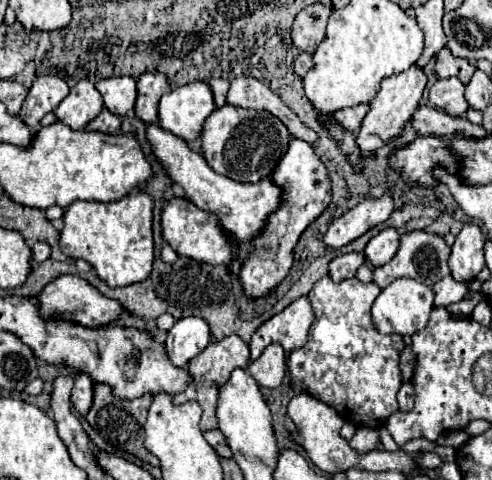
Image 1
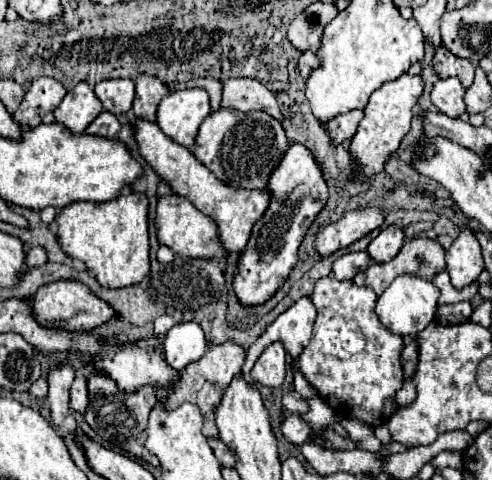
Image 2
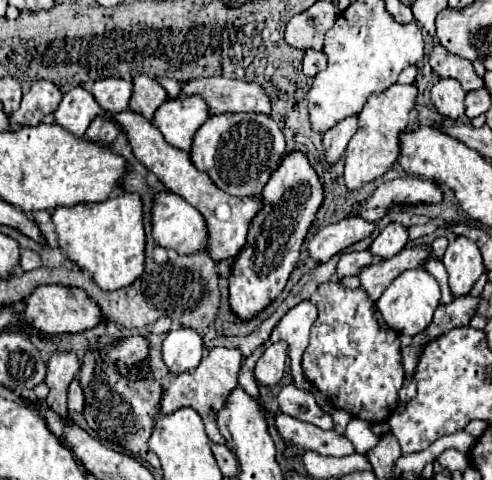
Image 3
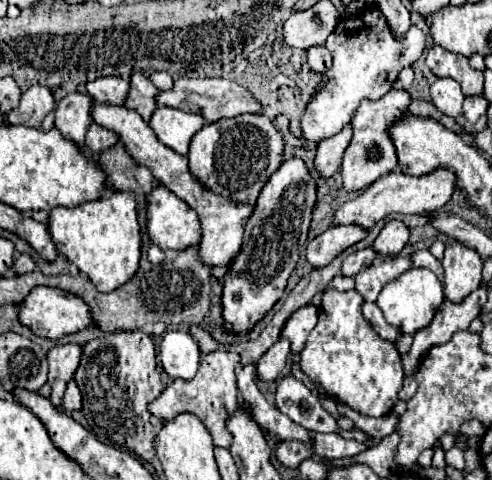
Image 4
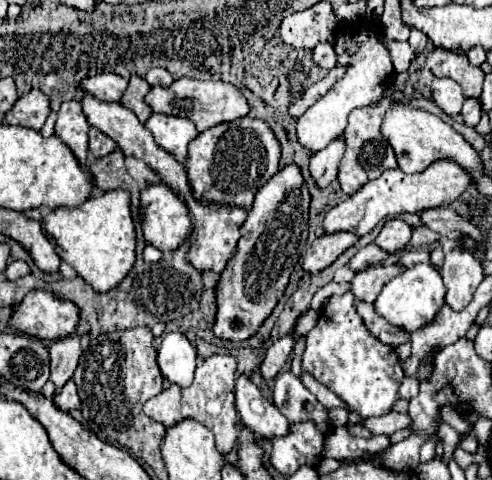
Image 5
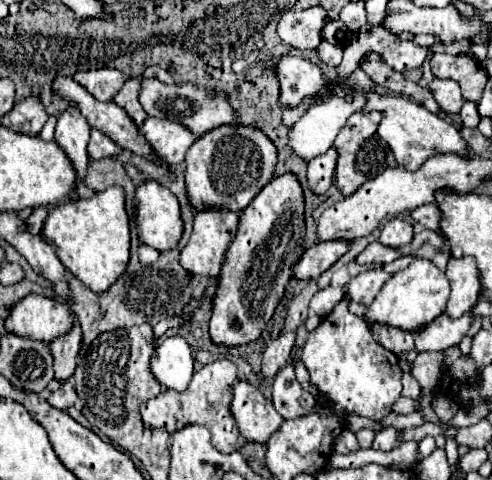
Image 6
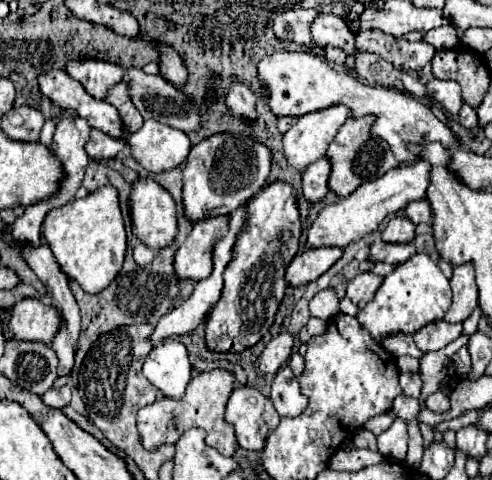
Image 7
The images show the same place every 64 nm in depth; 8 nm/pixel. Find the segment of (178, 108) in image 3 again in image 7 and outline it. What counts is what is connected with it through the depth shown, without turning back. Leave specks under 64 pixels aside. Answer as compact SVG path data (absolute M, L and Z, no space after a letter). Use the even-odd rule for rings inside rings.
M146 120L138 132L130 134L128 146L132 158L152 174L178 168L192 148L184 132L156 120Z

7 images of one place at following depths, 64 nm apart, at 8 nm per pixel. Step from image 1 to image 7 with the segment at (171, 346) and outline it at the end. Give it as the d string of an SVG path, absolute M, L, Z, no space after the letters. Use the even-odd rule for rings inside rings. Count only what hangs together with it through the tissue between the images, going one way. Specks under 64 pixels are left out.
M166 340L152 348L142 366L142 374L150 384L156 386L162 396L172 400L184 398L184 390L190 382L190 370L192 366L186 346L176 340Z

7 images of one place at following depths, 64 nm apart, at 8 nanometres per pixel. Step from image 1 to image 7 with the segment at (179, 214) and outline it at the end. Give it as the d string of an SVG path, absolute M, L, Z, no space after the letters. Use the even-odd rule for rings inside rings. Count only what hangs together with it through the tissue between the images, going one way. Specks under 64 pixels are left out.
M138 178L132 184L130 192L130 216L132 216L132 232L148 246L154 250L160 250L164 246L170 246L178 226L176 226L176 204L172 196L156 184L152 178Z

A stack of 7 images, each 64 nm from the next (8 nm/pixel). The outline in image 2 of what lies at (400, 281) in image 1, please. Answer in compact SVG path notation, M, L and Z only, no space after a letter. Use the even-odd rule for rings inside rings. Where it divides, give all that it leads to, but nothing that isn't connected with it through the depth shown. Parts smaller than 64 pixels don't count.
M402 274L378 298L376 314L390 332L400 336L406 336L406 334L416 336L434 320L436 308L438 308L438 296L440 296L440 290L434 286L432 280L424 280L412 274Z

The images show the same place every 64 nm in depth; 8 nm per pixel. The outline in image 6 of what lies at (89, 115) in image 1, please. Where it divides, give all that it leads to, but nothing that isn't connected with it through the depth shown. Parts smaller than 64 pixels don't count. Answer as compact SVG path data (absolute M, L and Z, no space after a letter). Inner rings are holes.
M68 108L66 112L62 112L56 124L54 142L70 158L78 182L84 180L88 168L88 152L86 152L88 140L90 140L90 126L86 118L76 108Z

